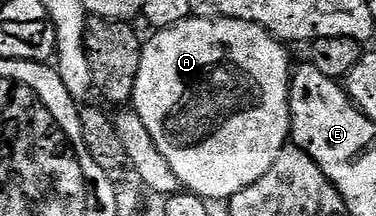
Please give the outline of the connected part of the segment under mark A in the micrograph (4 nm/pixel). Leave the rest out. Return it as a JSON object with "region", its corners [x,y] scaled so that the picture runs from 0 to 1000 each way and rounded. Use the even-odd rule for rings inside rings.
{"region":[[[519,74],[484,93],[439,139],[418,139],[402,162],[407,176],[380,199],[383,236],[378,278],[367,315],[367,370],[351,431],[348,486],[362,514],[362,532],[388,574],[388,611],[420,667],[420,704],[441,722],[441,759],[463,778],[463,815],[473,815],[481,866],[492,884],[527,903],[545,926],[564,917],[588,917],[604,926],[617,917],[644,870],[665,870],[676,833],[697,833],[707,796],[718,796],[718,759],[739,741],[739,704],[769,671],[771,606],[777,593],[777,542],[771,537],[771,403],[777,403],[777,333],[782,287],[766,273],[769,218],[747,194],[742,176],[729,171],[715,139],[673,102],[646,102],[630,83],[524,83]]]}

